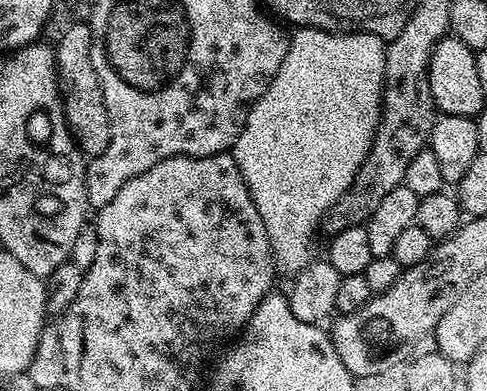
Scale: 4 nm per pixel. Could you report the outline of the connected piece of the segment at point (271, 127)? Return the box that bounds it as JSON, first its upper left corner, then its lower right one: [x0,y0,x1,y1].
[232,28,386,278]

